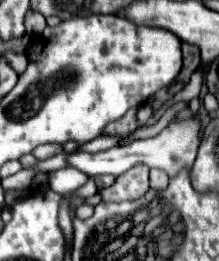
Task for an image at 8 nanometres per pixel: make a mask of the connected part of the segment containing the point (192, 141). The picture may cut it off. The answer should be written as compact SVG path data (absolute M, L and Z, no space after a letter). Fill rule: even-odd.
M188 119L188 121L168 125L160 135L150 137L150 139L136 139L128 145L112 147L108 151L98 151L98 153L74 151L74 153L66 153L66 159L68 159L70 167L76 167L78 171L86 173L88 177L96 177L96 175L114 175L114 177L118 177L124 171L128 171L128 169L132 169L134 165L140 165L140 163L144 163L146 167L164 169L172 177L180 169L190 167L194 163L196 151L198 151L198 145L200 145L198 129L200 129L200 123L196 119Z

